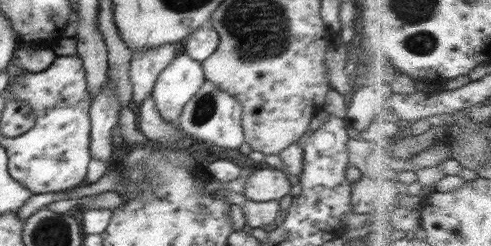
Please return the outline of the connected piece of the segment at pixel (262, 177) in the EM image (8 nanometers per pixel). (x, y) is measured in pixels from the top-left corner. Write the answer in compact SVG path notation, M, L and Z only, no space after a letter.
M272 167L254 168L244 183L244 195L255 202L278 201L296 190L283 171Z

